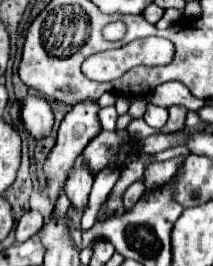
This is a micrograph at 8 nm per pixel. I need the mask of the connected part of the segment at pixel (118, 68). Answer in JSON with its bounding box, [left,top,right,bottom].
[84,38,174,82]

